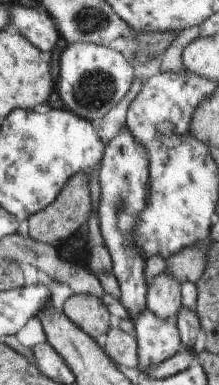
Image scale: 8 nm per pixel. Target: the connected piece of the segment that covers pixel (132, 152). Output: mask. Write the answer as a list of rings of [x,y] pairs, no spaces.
[[[124,124],[117,134],[110,140],[104,148],[103,160],[100,170],[100,206],[98,215],[100,217],[100,229],[105,246],[112,257],[112,272],[120,288],[119,301],[126,309],[130,319],[140,317],[147,310],[146,296],[148,284],[145,282],[144,268],[148,259],[142,259],[141,255],[133,248],[129,242],[129,236],[133,229],[135,217],[145,208],[149,184],[149,161],[146,148],[134,138],[134,134],[128,130]]]

